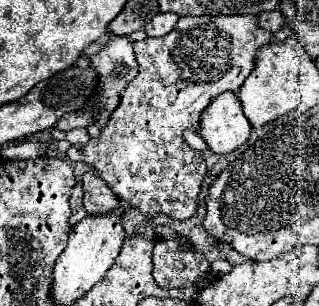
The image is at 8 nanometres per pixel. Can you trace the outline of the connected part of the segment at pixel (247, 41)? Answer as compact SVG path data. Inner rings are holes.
M185 16L179 18L175 28L163 38L145 38L135 42L133 50L139 64L139 74L123 92L121 104L111 114L107 126L101 130L101 136L91 138L87 144L73 144L67 150L69 160L91 164L107 186L131 208L147 214L165 214L173 220L185 222L197 212L201 184L207 176L207 164L203 154L193 150L183 140L183 132L197 132L195 126L199 126L199 116L215 94L225 90L235 92L241 88L255 66L257 52L271 42L271 36L271 32L259 26L257 16Z

